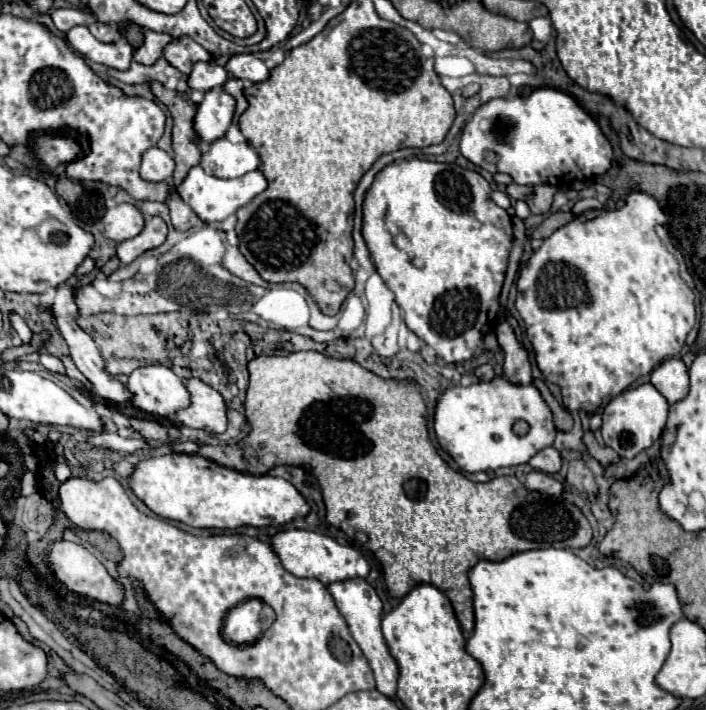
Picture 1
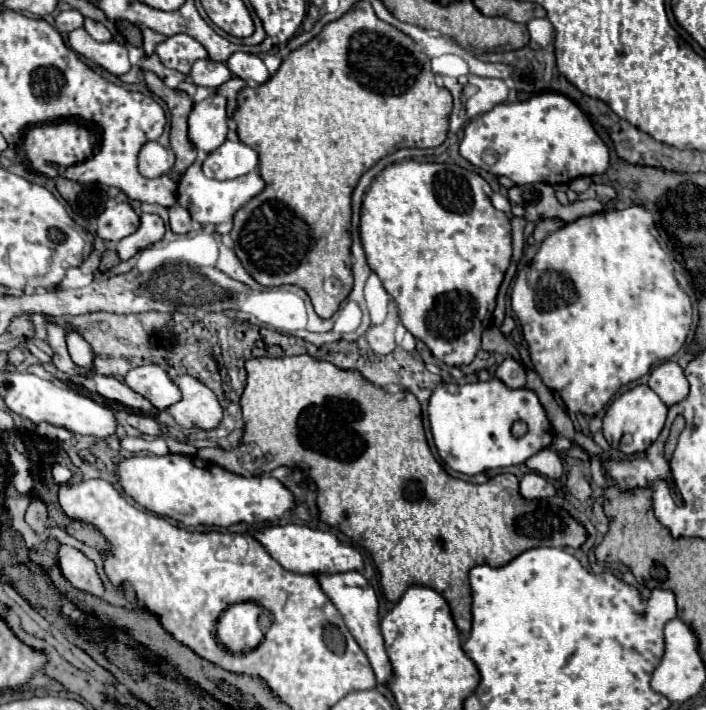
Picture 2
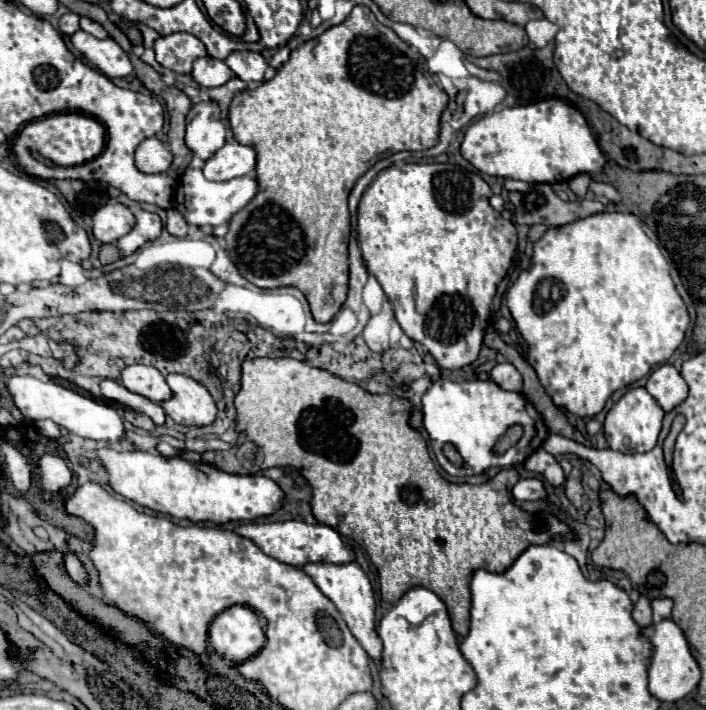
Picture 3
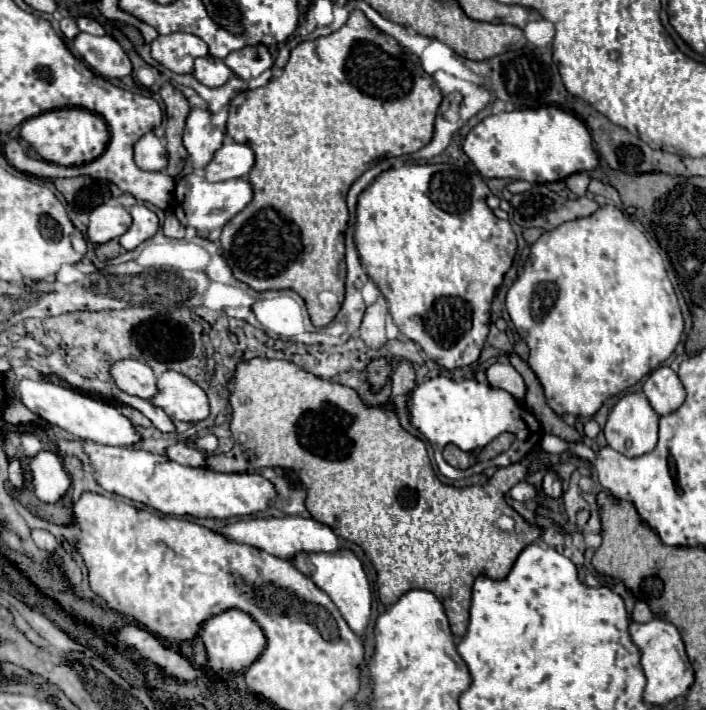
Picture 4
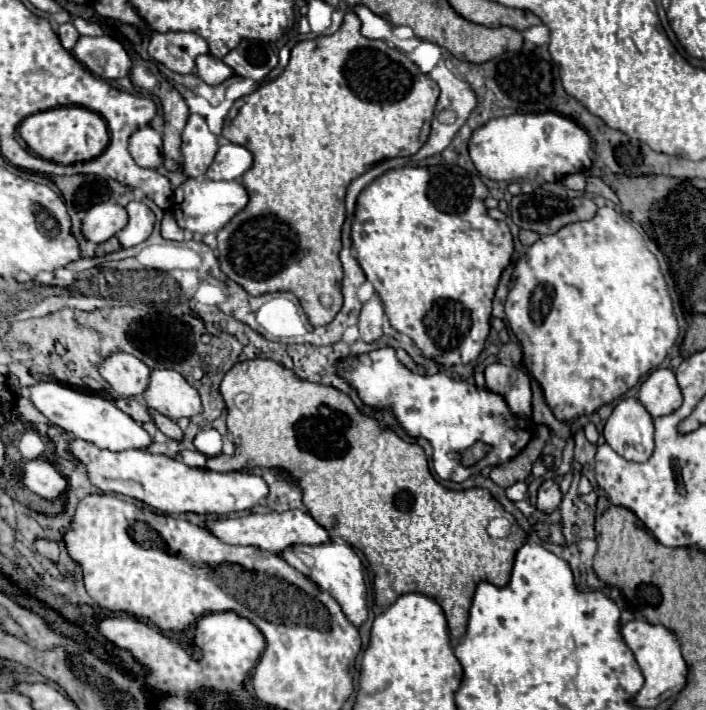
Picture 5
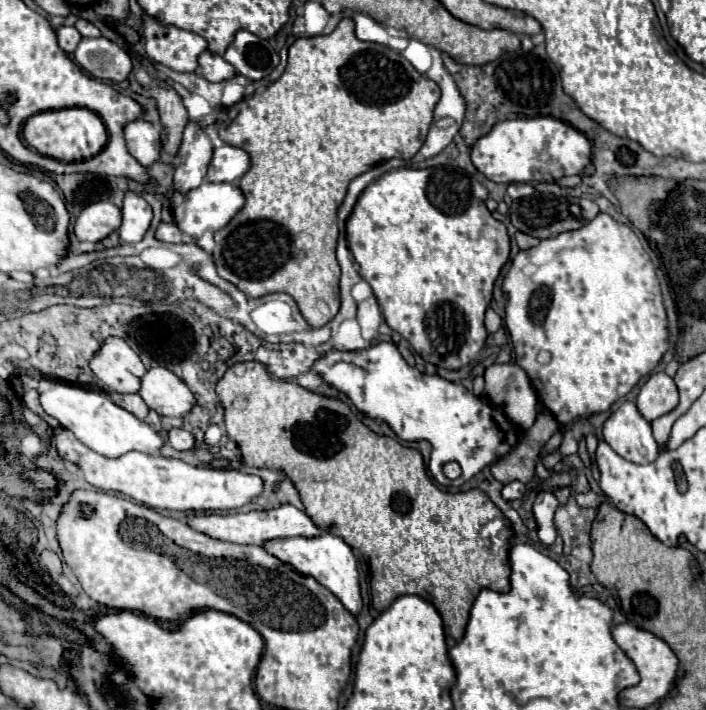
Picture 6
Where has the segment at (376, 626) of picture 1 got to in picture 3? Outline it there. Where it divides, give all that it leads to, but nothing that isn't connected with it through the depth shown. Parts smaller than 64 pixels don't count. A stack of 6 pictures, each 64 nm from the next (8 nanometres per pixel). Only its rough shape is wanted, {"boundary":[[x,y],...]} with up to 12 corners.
{"boundary":[[358,562],[306,564],[380,668],[376,600]]}

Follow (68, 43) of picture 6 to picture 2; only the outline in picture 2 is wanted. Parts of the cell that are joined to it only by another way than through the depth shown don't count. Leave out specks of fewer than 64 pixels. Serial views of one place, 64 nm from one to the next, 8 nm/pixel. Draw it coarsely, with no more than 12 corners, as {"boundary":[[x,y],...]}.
{"boundary":[[64,10],[56,16],[58,32],[72,32],[84,26],[78,10]]}

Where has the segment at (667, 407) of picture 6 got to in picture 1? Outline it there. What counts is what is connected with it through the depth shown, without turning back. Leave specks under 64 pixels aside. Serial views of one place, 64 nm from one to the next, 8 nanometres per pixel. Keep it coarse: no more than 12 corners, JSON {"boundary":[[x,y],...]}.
{"boundary":[[668,358],[650,382],[670,404],[688,392],[688,368]]}

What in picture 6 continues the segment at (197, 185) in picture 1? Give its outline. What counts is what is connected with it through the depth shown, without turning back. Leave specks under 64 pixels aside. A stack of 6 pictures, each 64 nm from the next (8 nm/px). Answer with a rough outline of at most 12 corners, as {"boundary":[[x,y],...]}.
{"boundary":[[202,182],[170,198],[176,226],[200,238],[244,206],[228,182]]}

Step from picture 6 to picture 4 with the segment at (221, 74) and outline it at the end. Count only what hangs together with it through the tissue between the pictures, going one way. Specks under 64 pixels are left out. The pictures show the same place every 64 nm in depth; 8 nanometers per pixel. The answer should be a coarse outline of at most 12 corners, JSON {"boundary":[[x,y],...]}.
{"boundary":[[220,58],[194,62],[194,78],[204,86],[222,86],[234,72]]}

